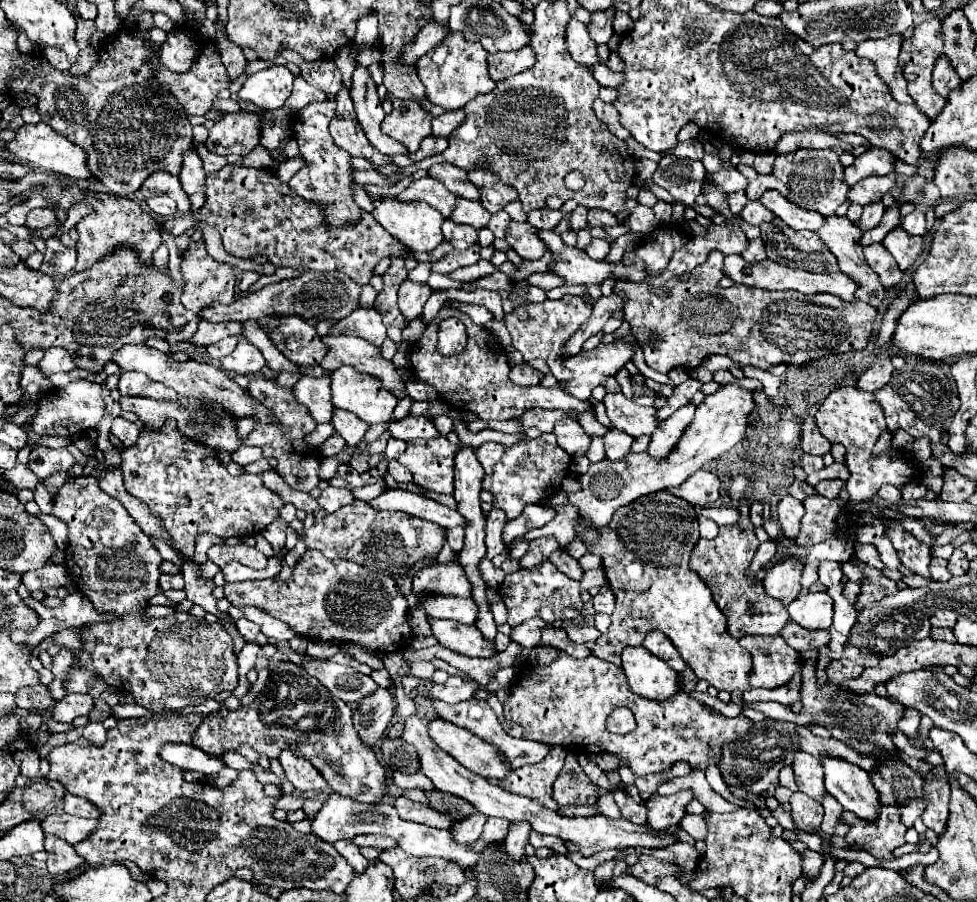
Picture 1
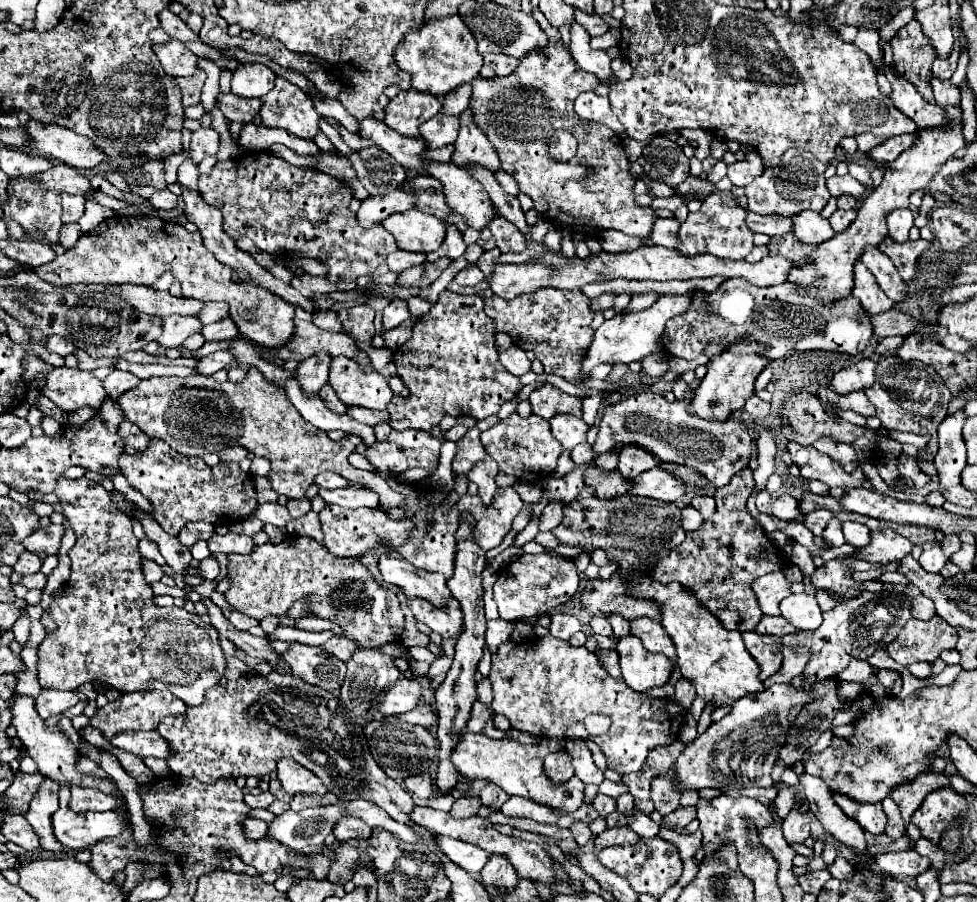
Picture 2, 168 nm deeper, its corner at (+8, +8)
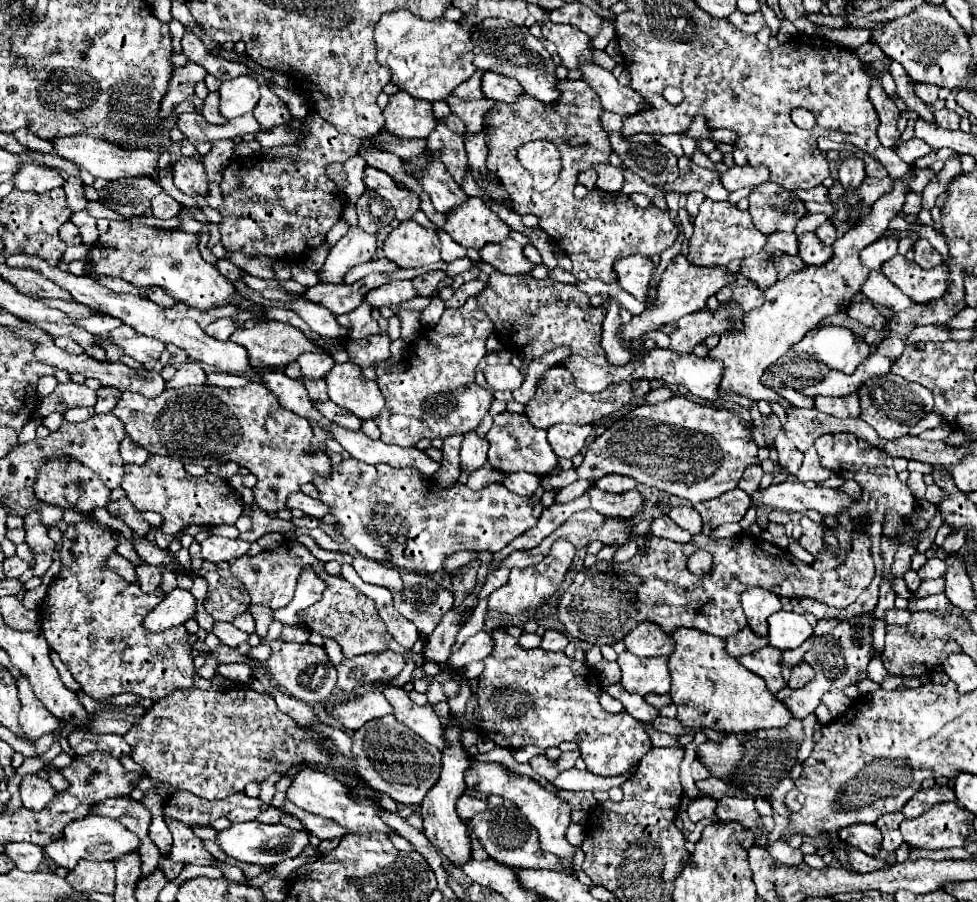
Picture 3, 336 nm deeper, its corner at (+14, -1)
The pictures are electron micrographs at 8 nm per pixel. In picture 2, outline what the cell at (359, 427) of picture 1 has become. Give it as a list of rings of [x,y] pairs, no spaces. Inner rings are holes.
[[[326,383],[324,389],[320,391],[320,397],[322,397],[322,401],[326,403],[326,407],[332,409],[334,413],[346,413],[346,405],[338,399],[338,395],[332,391],[332,387],[330,387],[328,383]]]

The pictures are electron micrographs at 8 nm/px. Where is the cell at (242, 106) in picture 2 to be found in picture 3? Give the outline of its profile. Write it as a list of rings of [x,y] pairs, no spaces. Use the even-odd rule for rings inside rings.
[[[218,92],[210,94],[210,96],[204,100],[204,106],[202,106],[202,116],[204,116],[210,124],[224,124],[224,122],[228,122],[228,120],[220,114],[220,110],[218,110],[218,102],[220,102]]]

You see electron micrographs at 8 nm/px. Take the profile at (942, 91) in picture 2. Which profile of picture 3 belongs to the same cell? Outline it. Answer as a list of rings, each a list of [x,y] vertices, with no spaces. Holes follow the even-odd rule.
[[[948,108],[934,110],[934,120],[936,120],[936,124],[940,124],[942,128],[948,128],[948,130],[956,130],[960,124],[960,116]]]

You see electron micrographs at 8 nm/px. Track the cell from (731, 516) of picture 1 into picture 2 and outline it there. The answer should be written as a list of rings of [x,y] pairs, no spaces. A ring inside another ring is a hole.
[[[702,495],[702,497],[694,497],[692,501],[690,501],[690,505],[704,517],[704,519],[708,519],[712,513],[714,513],[714,509],[716,509],[716,503],[714,503],[714,499],[712,497],[708,497],[708,495]]]

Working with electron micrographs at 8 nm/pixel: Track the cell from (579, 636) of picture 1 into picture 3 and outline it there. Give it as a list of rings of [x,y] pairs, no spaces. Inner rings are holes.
[[[546,630],[546,634],[542,636],[542,648],[544,650],[564,650],[568,646],[568,638],[564,634],[560,634],[558,630]]]

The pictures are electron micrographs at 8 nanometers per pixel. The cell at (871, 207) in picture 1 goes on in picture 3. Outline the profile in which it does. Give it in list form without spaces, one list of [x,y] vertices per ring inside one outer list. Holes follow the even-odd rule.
[[[828,220],[828,222],[824,222],[818,230],[816,230],[816,234],[820,236],[820,240],[824,242],[824,244],[828,244],[828,246],[832,246],[834,244],[834,240],[838,238],[838,232],[836,232],[836,226]]]

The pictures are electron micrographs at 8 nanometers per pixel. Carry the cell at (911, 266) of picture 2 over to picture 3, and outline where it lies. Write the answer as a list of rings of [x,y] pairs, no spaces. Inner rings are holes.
[[[896,254],[892,260],[884,262],[882,270],[892,284],[896,284],[918,304],[940,300],[950,286],[950,270],[944,264],[926,270],[916,262],[906,260],[902,254]]]

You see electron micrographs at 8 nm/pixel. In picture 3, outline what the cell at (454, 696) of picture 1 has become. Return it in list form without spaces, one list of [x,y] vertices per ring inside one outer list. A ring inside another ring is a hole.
[[[374,690],[374,692],[364,692],[360,698],[356,698],[352,702],[334,706],[332,714],[342,722],[344,728],[358,730],[360,726],[364,726],[366,722],[370,722],[374,718],[394,714],[394,708],[380,690]]]

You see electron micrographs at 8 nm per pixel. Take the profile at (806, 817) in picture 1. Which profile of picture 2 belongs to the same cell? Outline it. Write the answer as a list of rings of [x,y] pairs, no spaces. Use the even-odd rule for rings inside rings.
[[[796,799],[794,809],[788,813],[788,817],[782,823],[784,839],[788,843],[804,843],[810,837],[810,821],[812,821],[812,817],[810,817],[810,813],[806,813],[806,815],[798,813],[798,805],[800,805],[800,799]]]

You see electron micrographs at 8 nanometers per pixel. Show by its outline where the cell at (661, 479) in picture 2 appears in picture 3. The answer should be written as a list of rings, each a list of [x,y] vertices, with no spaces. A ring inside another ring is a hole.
[[[592,488],[590,498],[592,498],[592,508],[604,516],[632,518],[644,506],[644,496],[638,490],[610,494],[610,492],[600,492],[600,488]]]

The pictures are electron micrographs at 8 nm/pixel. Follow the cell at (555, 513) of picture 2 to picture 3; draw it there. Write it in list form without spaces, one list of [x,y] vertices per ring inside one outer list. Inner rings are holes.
[[[576,480],[576,482],[572,482],[570,486],[562,488],[562,490],[556,494],[554,504],[566,504],[566,502],[570,502],[570,500],[578,498],[578,496],[588,488],[588,486],[590,486],[590,482],[588,482],[588,480]]]

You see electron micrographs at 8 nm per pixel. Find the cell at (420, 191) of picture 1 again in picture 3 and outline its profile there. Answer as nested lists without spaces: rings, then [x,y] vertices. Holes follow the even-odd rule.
[[[350,226],[346,236],[332,246],[322,270],[318,272],[322,276],[322,282],[340,284],[344,274],[352,266],[372,260],[376,248],[378,248],[378,234],[368,234],[360,226]]]

